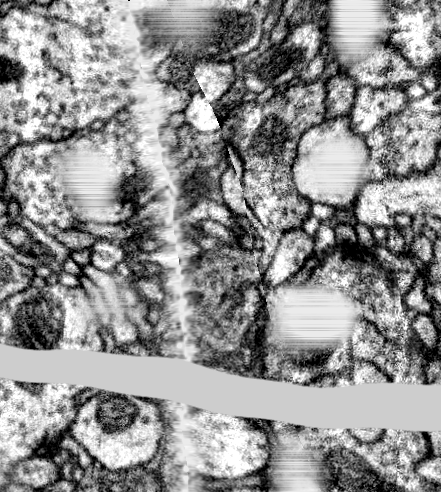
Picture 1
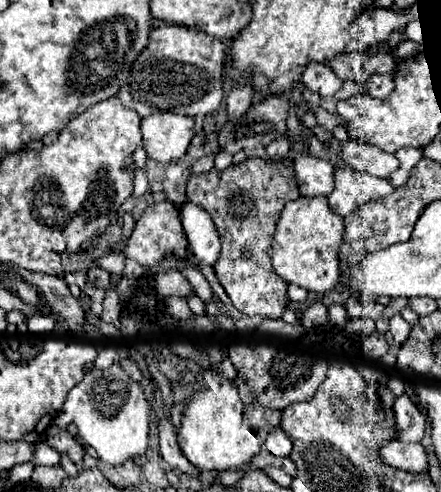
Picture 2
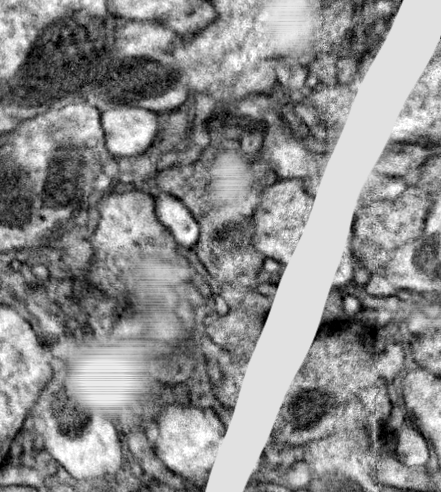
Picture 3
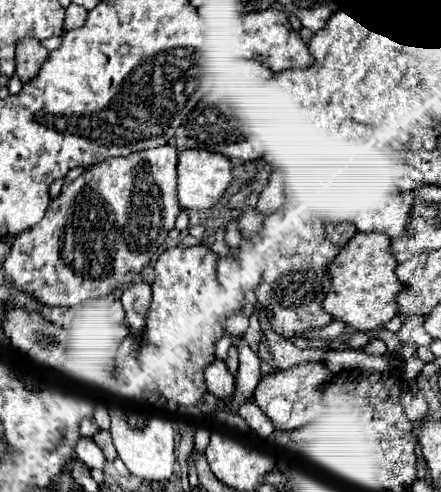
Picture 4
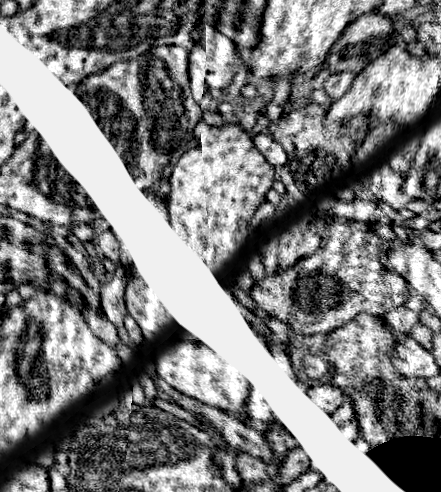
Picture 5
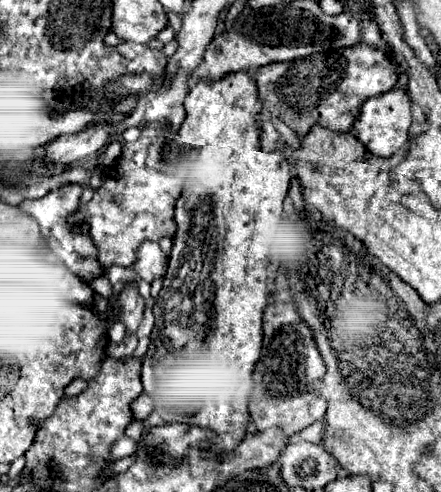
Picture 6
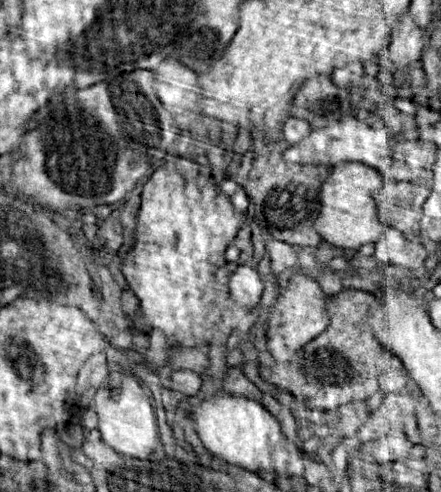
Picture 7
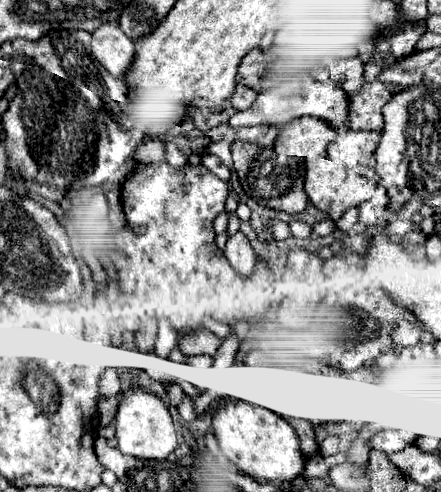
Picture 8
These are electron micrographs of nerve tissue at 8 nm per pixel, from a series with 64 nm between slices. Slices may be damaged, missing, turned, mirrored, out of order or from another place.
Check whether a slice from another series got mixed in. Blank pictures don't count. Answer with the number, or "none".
6

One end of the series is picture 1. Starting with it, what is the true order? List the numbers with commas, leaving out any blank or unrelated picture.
1, 2, 3, 4, 5, 7, 8

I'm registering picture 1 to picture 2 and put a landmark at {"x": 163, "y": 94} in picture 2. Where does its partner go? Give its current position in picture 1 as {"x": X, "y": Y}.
{"x": 201, "y": 44}

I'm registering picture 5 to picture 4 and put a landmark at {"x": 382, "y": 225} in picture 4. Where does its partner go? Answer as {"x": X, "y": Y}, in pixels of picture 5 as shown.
{"x": 397, "y": 105}

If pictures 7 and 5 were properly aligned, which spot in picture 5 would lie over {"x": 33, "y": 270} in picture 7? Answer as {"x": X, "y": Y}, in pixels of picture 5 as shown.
{"x": 39, "y": 273}

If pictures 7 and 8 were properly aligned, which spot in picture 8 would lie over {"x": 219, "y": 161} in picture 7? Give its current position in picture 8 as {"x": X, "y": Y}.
{"x": 198, "y": 140}

